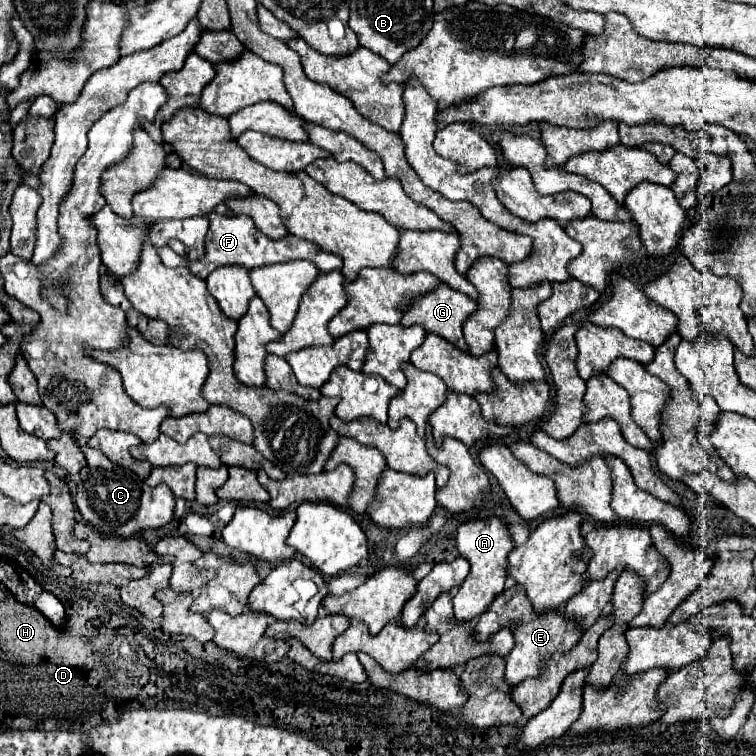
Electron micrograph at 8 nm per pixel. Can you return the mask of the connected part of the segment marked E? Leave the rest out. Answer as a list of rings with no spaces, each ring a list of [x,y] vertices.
[[[520,586],[504,590],[502,594],[496,596],[492,606],[478,618],[478,622],[474,626],[474,640],[486,642],[492,634],[496,634],[498,630],[502,630],[506,626],[512,630],[514,640],[516,640],[516,646],[512,648],[512,652],[506,658],[504,682],[508,686],[518,686],[522,680],[526,680],[530,676],[540,676],[546,668],[546,662],[554,654],[566,654],[568,650],[572,650],[576,646],[576,642],[582,636],[582,632],[572,622],[568,622],[560,610],[548,612],[542,616],[534,614],[534,610],[528,604],[528,598]]]

